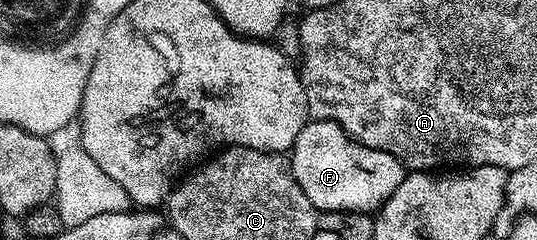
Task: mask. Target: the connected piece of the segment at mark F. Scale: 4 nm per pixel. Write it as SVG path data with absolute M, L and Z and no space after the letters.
M312 119L305 123L290 152L292 172L306 197L321 212L375 212L402 185L406 168L390 153L363 147L334 121Z

